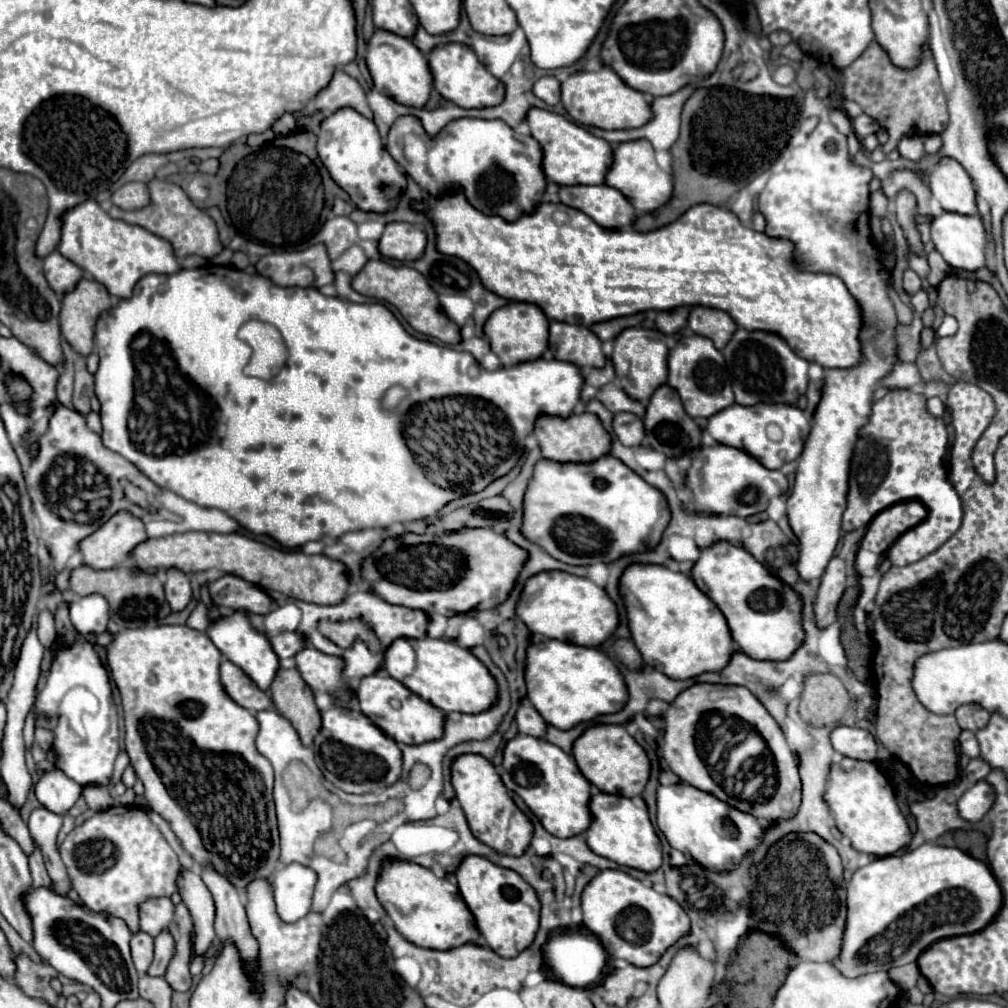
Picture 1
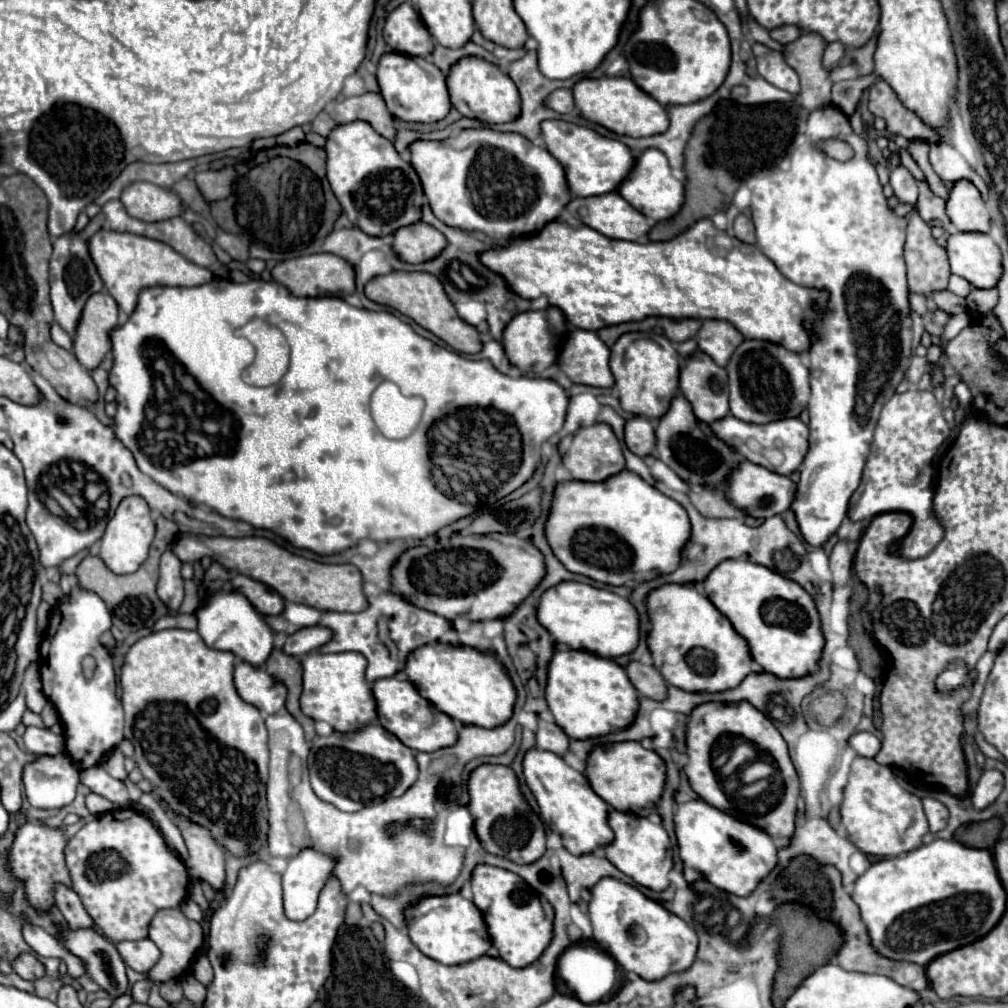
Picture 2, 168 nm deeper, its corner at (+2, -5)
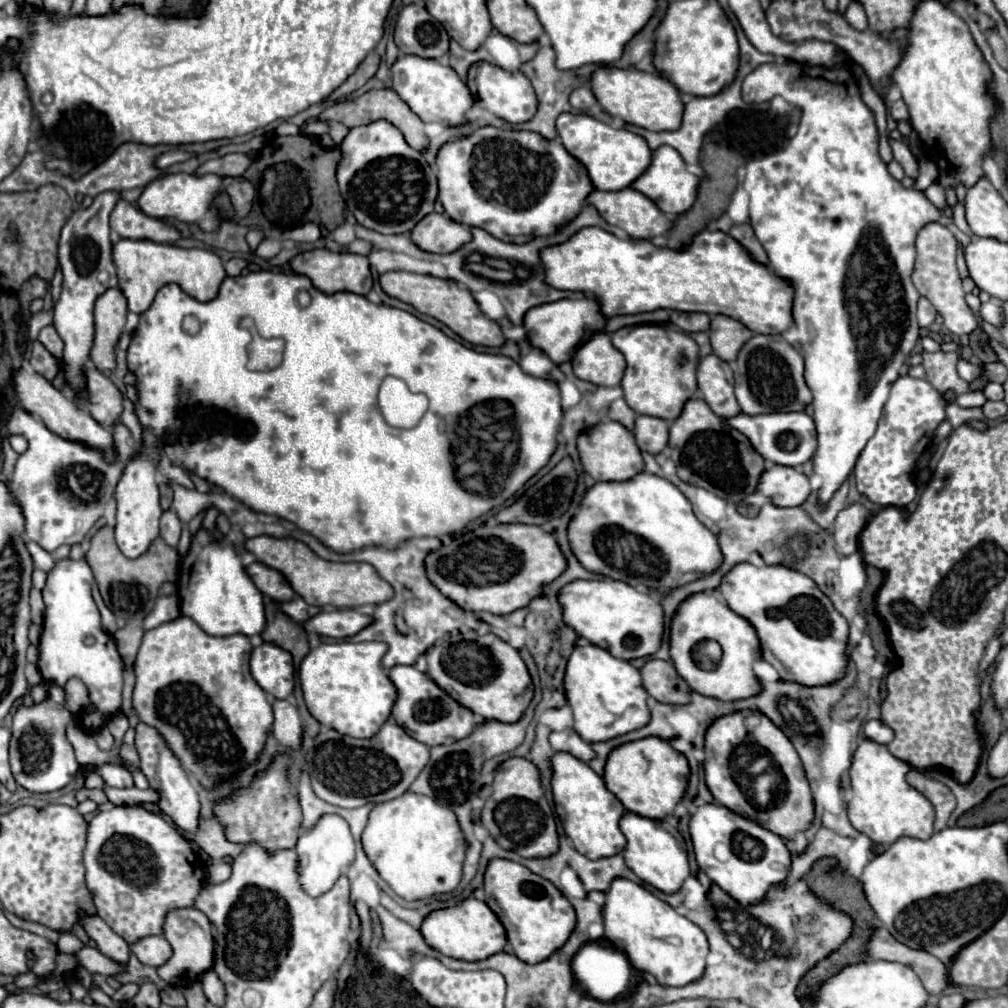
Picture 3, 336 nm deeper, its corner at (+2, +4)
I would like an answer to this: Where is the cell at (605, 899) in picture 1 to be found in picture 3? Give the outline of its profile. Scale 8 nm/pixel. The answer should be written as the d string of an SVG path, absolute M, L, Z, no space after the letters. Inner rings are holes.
M615 878L605 892L605 906L601 914L605 938L617 950L627 954L633 968L653 974L657 982L665 986L685 986L701 978L705 970L705 956L709 952L705 932L643 886L625 878Z

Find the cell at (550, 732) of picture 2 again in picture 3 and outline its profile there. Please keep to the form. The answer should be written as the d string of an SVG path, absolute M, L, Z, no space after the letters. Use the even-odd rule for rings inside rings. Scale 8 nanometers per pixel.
M573 728L569 730L561 730L561 732L551 732L549 734L549 742L553 746L553 750L557 752L569 752L575 758L589 762L593 758L593 750L591 744L585 742Z

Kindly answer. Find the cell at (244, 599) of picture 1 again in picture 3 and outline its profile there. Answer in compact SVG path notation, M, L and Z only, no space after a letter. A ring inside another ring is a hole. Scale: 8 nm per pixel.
M253 562L251 566L247 566L247 574L251 576L253 584L269 598L277 600L277 602L289 602L295 598L293 588L289 586L289 582L277 572L267 568L261 562Z

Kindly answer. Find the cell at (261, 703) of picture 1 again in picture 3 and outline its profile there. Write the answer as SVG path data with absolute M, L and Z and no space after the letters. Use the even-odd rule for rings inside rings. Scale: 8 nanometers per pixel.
M265 642L253 648L249 672L267 696L285 700L293 692L293 660L283 648Z

